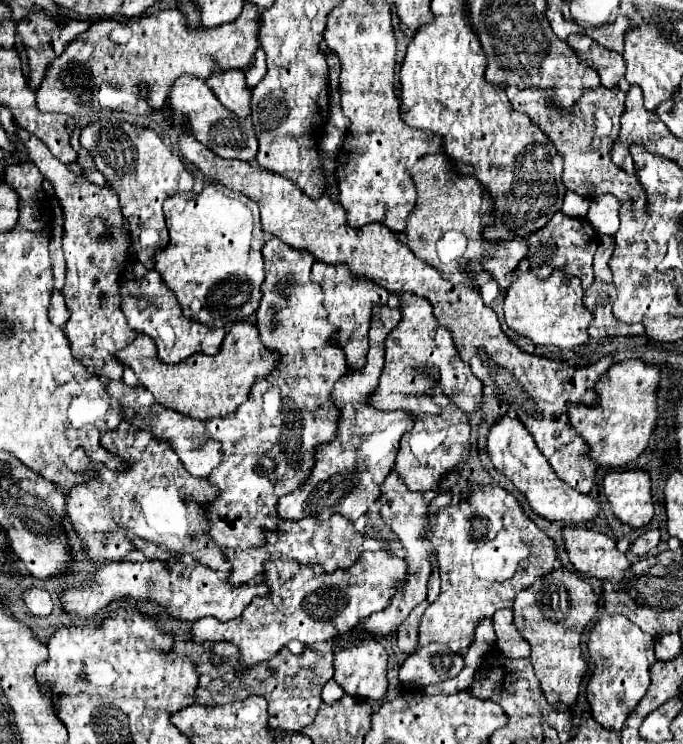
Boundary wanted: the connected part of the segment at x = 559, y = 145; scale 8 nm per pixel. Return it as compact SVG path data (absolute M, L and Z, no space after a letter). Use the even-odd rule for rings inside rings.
M598 87L594 91L586 91L580 97L580 103L576 103L576 111L572 111L572 115L566 117L546 107L544 91L518 91L518 95L512 99L512 109L526 113L534 125L546 131L558 155L564 159L562 181L566 189L586 199L612 193L620 201L628 201L640 197L640 181L634 175L628 175L626 171L616 167L610 159L612 143L620 131L620 113L624 111L624 99L626 93L622 93L618 87L614 89Z

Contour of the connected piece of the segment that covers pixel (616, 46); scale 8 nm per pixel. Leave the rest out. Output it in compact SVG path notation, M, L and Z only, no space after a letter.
M620 19L620 21L612 23L612 25L602 25L602 27L598 29L596 41L598 41L602 47L606 47L606 49L612 49L612 51L616 51L616 53L622 53L626 25L628 25L626 19Z

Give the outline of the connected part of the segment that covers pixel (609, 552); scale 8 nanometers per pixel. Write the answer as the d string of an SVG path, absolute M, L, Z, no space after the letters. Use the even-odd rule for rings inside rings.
M562 527L564 549L580 575L596 579L622 579L630 561L616 549L616 541L604 533L582 527Z

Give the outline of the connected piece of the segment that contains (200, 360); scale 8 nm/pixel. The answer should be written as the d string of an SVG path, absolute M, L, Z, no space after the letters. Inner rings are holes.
M234 323L224 337L220 353L208 356L196 353L178 364L165 364L158 359L156 346L148 335L138 335L127 347L118 350L116 361L130 367L140 383L156 397L156 401L164 407L176 409L194 419L210 419L210 417L226 417L236 413L236 409L248 399L248 391L258 377L264 377L274 367L278 355L266 351L260 343L258 331L252 323Z

